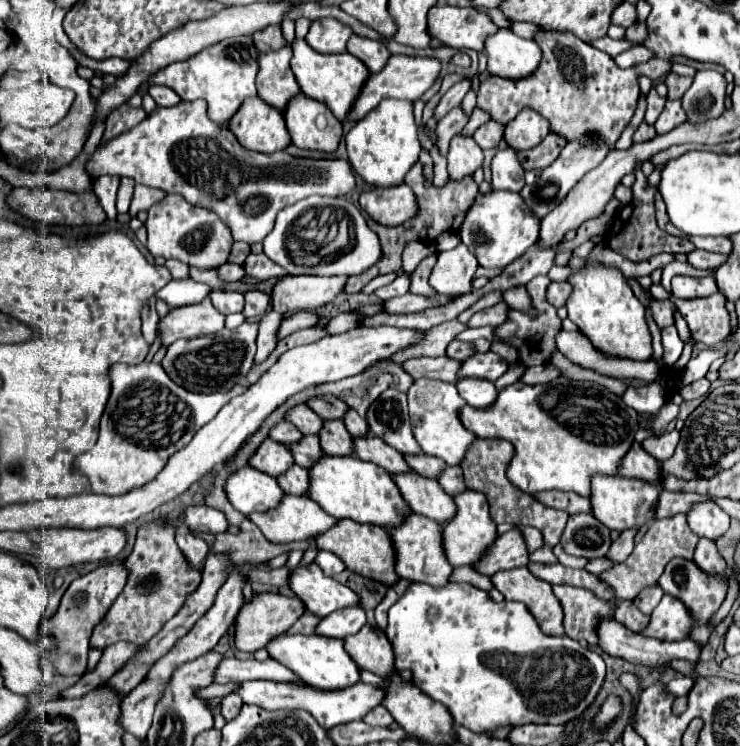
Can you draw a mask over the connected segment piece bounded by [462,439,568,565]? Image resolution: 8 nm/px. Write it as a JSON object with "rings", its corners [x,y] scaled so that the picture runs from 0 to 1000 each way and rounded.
{"rings":[[[646,588],[643,594],[638,594],[638,599],[632,602],[632,610],[627,613],[627,621],[624,621],[627,642],[632,645],[632,655],[651,658],[657,664],[657,669],[662,674],[662,690],[670,701],[719,704],[719,706],[730,709],[738,728],[735,728],[735,733],[730,733],[730,739],[722,741],[722,747],[716,747],[716,755],[749,757],[749,755],[754,755],[754,749],[746,741],[746,733],[757,725],[757,717],[762,712],[762,701],[768,698],[768,688],[738,680],[735,674],[722,669],[719,664],[714,664],[714,661],[703,658],[700,653],[695,653],[689,647],[689,642],[684,639],[686,621],[692,618],[692,613],[695,613],[692,594],[686,594],[681,588]]]}

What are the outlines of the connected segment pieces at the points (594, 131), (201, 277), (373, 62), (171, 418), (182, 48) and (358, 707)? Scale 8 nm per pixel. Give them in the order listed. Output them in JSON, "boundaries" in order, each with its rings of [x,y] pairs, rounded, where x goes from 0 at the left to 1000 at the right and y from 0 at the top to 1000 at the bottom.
{"boundaries":[[[[730,39],[722,55],[732,66],[732,82],[727,92],[700,109],[659,101],[646,117],[646,143],[659,149],[665,160],[686,165],[708,143],[724,146],[743,162],[749,178],[778,184],[811,184],[824,200],[830,200],[832,186],[857,154],[857,138],[862,135],[859,101],[876,101],[881,109],[905,95],[905,82],[878,79],[862,92],[838,92],[824,74],[808,68],[797,58],[789,58],[776,44]]],[[[257,358],[257,371],[262,371],[265,377],[273,377],[278,382],[284,382],[286,387],[303,387],[303,379],[295,374],[292,363],[284,363],[284,361],[265,361],[265,358]]],[[[484,47],[473,50],[470,71],[484,76],[489,84],[495,84],[500,98],[516,95],[516,90],[524,84],[524,76],[527,76],[527,68],[514,55],[484,50]]],[[[159,487],[157,492],[151,492],[151,527],[149,527],[149,535],[138,554],[132,594],[100,618],[100,629],[119,642],[122,661],[157,666],[157,664],[170,664],[181,655],[189,655],[219,631],[219,626],[230,610],[235,610],[238,605],[243,605],[246,599],[251,599],[257,594],[262,580],[276,567],[281,567],[297,546],[303,546],[314,532],[327,529],[332,521],[335,521],[332,516],[319,516],[305,527],[284,527],[284,529],[259,527],[259,524],[251,524],[249,519],[238,516],[224,503],[224,497],[211,487],[189,487],[189,489]]],[[[378,1],[378,4],[343,4],[343,7],[330,7],[330,9],[305,9],[303,15],[292,17],[284,25],[259,28],[259,31],[251,31],[249,36],[238,39],[238,42],[230,42],[227,47],[222,47],[211,58],[205,58],[205,63],[195,74],[189,74],[189,79],[181,82],[176,95],[170,101],[159,103],[159,109],[151,117],[141,117],[138,130],[132,130],[130,160],[143,157],[154,143],[170,138],[170,133],[176,127],[181,127],[192,111],[200,111],[200,103],[203,103],[205,95],[214,95],[214,92],[224,90],[227,84],[235,84],[235,82],[251,79],[257,74],[265,74],[265,68],[273,68],[276,63],[284,63],[286,58],[295,58],[297,52],[308,52],[314,47],[330,47],[330,44],[341,47],[341,44],[346,44],[346,42],[351,42],[351,39],[357,39],[357,36],[362,36],[368,31],[378,31],[384,17],[389,15],[389,9],[392,9],[392,4],[386,4],[386,1]]],[[[335,913],[327,918],[327,924],[322,926],[324,934],[330,937],[330,942],[341,942],[349,945],[359,953],[373,953],[373,950],[386,950],[386,953],[400,953],[400,950],[411,950],[416,953],[438,977],[449,977],[454,972],[465,972],[465,969],[476,969],[476,966],[489,966],[503,950],[508,950],[511,945],[516,945],[519,940],[519,924],[514,918],[476,918],[468,921],[465,926],[427,926],[416,918],[405,918],[405,916],[378,916],[378,913]]]]}

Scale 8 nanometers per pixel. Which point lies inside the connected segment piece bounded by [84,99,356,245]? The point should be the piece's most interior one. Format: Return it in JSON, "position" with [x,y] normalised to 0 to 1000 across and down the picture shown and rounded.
{"position":[241,200]}

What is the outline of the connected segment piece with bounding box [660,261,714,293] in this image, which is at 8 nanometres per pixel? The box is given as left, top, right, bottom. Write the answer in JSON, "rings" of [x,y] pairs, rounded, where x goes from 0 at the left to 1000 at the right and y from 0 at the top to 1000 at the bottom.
{"rings":[[[908,350],[897,358],[895,363],[895,385],[905,393],[905,374],[911,369],[965,369],[962,363],[946,363],[946,361],[935,361],[930,353],[919,353],[919,350]]]}

